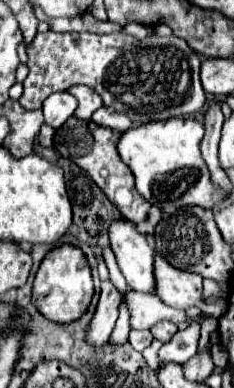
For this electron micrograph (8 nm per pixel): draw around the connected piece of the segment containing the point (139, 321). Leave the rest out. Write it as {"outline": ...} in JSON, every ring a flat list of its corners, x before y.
{"outline":[[128,289,124,293,124,301,126,301,126,307,130,309,130,327,132,329,150,329,152,325,156,325,158,321,172,321,176,325,180,323,200,323,200,317,204,313,200,313,198,317,190,319,182,309,174,309,174,307,168,307,164,305,158,295,154,293,138,293,134,289]]}

